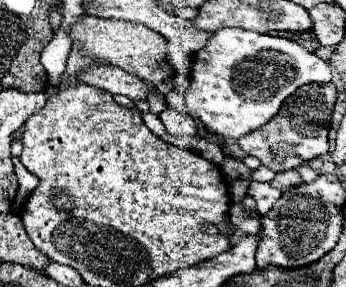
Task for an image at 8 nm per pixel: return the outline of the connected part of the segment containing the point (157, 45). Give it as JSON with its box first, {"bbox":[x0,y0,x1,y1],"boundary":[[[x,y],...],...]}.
{"bbox":[69,16,173,84],"boundary":[[[83,16],[69,30],[69,34],[71,34],[71,38],[75,36],[77,40],[81,40],[83,50],[89,56],[105,60],[111,66],[119,66],[119,68],[127,70],[129,74],[135,74],[147,82],[163,84],[169,78],[169,74],[173,72],[173,64],[171,64],[169,52],[167,52],[167,40],[159,32],[145,28],[141,24],[105,20],[105,18],[97,18],[97,16]]]}

